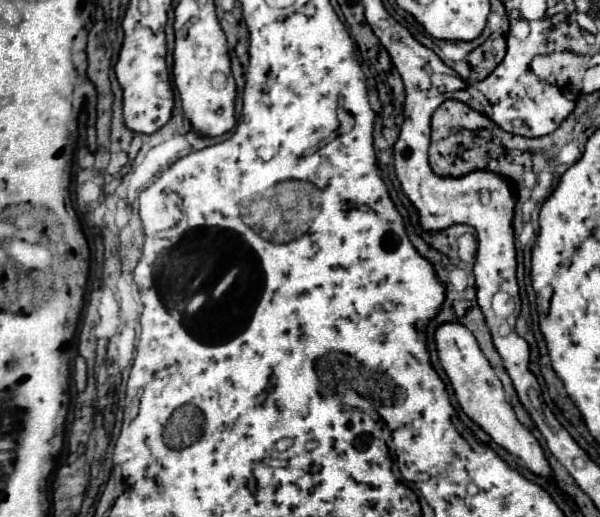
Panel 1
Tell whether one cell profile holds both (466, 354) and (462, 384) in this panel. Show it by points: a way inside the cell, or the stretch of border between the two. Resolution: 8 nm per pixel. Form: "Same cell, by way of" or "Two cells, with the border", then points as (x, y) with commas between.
Same cell, by way of (465, 378)

